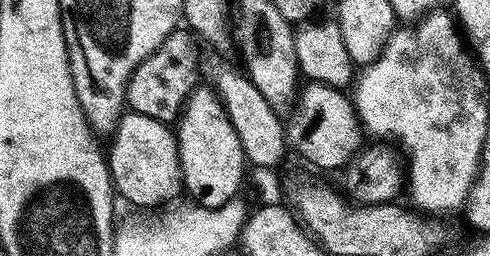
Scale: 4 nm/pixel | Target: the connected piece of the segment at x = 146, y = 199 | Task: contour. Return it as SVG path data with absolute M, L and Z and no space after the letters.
M125 112L110 141L112 146L106 149L106 160L112 184L119 196L121 193L130 204L141 205L144 209L151 205L164 207L177 200L176 192L181 192L183 186L180 152L176 146L176 134L165 122L150 119L150 115Z

